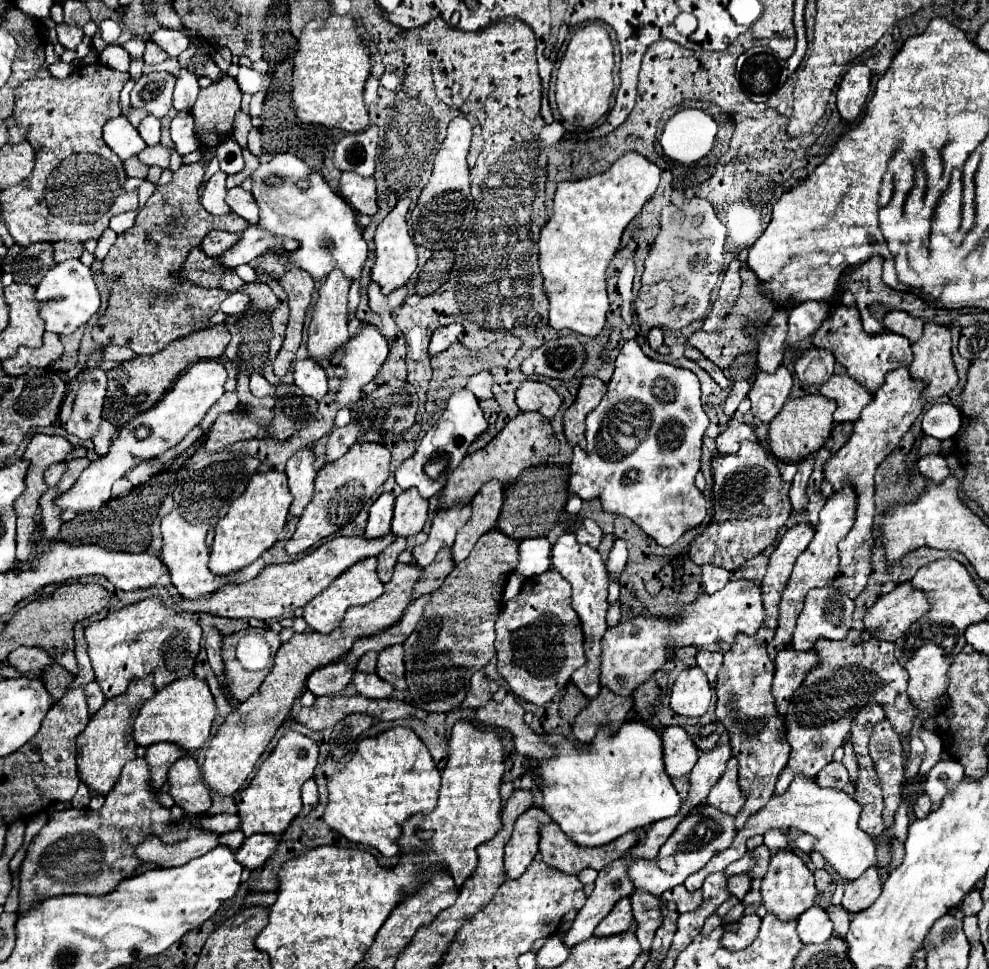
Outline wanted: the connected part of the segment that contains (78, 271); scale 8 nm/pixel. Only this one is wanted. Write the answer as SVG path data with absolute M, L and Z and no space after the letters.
M74 258L54 264L44 274L40 284L36 286L36 300L40 304L40 316L46 322L46 330L54 334L72 334L100 308L100 294L94 286L92 270Z

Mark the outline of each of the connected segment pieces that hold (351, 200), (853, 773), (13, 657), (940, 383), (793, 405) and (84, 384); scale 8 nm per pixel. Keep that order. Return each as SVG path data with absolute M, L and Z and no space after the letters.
M342 172L340 194L356 212L372 216L378 210L374 178L364 178L354 172Z
M846 742L846 744L844 744L844 760L842 760L842 764L848 768L848 772L850 772L850 782L852 782L852 786L854 786L856 780L858 780L858 760L856 760L854 750L852 750L852 742Z
M20 646L10 652L6 662L8 662L8 666L12 666L18 672L40 672L44 666L50 664L50 658L40 648Z
M928 320L924 324L924 336L912 344L912 352L914 360L910 364L910 372L914 378L926 382L926 404L948 394L958 384L958 374L950 352L948 326L940 326Z
M804 394L800 398L788 398L776 418L768 424L768 446L772 454L782 462L796 462L800 456L808 456L808 452L820 450L832 430L832 414L836 410L836 402L828 400L820 394Z
M86 368L86 378L76 378L78 394L72 404L72 416L64 424L68 434L90 440L98 430L102 418L102 404L106 396L106 372L100 368Z

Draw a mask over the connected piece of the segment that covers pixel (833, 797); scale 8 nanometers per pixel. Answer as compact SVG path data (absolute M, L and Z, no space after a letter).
M794 776L790 788L784 794L774 794L764 808L760 808L756 814L750 814L744 828L740 828L734 836L734 842L730 848L714 854L700 872L694 872L686 878L684 886L686 890L698 890L704 882L704 878L712 872L722 872L728 864L734 860L742 858L746 854L746 840L756 834L764 834L770 828L778 830L788 830L788 828L800 828L804 834L810 834L816 838L812 852L822 854L822 858L836 870L836 874L844 880L856 880L866 868L876 866L876 848L872 838L860 830L858 826L860 818L860 804L850 798L846 792L840 790L830 790L830 788L820 788L814 780L808 780L808 776Z

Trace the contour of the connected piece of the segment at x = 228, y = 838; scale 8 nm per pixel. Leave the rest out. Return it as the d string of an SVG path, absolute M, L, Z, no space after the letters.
M242 830L226 832L226 834L222 834L222 836L220 836L220 844L230 846L230 848L234 848L234 850L236 850L244 840L246 840L246 836L244 836L244 832L242 832Z

